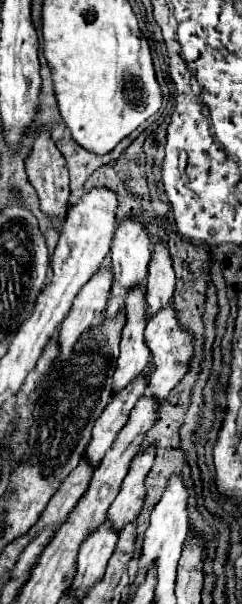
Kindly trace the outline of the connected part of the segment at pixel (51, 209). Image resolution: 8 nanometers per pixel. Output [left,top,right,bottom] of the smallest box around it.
[25,127,69,219]

